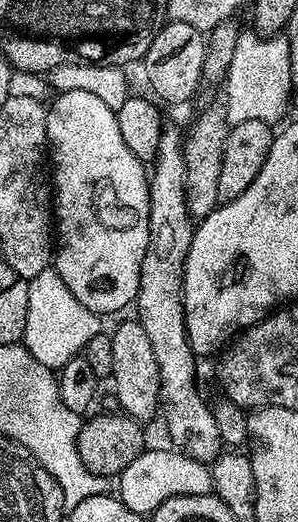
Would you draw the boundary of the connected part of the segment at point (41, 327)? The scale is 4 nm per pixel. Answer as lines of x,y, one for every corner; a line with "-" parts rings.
54,267
41,270
41,274
27,281
27,285
29,286
29,314
25,317
25,334
21,343
29,350
29,354
33,354
33,358
37,358
37,362
41,362
41,366
52,370
61,369
65,366
65,362
80,355
86,349
89,340
101,332
100,313
81,306
81,302
73,298
73,290
65,286
65,278
61,278
61,274
56,272

